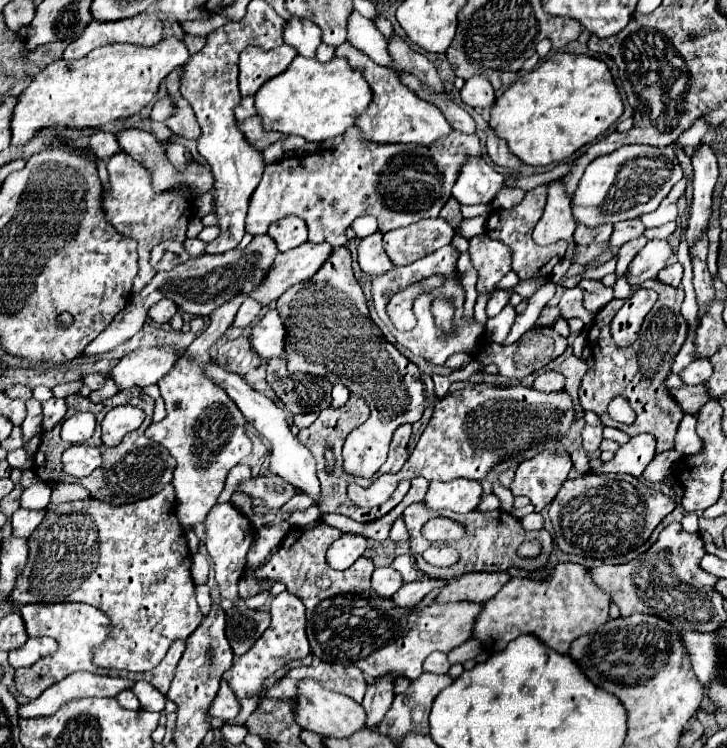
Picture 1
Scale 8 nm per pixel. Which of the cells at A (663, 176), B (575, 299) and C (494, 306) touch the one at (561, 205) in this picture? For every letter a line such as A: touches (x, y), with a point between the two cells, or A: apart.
A: touches (572, 212)
B: apart
C: apart

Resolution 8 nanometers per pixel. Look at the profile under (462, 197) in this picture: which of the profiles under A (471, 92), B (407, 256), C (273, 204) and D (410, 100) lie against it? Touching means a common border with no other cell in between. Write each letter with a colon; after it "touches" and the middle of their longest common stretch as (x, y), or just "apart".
A: apart
B: apart
C: touches (460, 170)
D: apart

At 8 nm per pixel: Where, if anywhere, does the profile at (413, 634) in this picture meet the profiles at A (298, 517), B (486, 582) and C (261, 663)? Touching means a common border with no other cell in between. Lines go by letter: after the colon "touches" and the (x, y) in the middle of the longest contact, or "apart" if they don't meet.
A: touches (308, 524)
B: touches (458, 602)
C: touches (304, 615)

